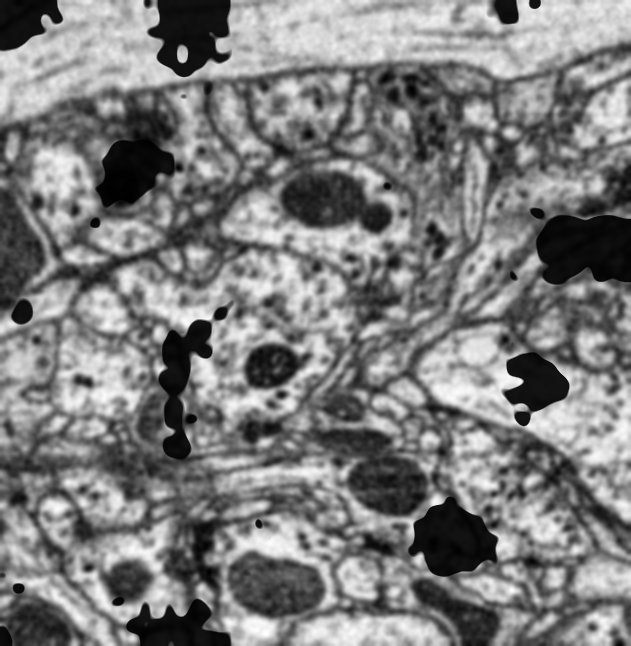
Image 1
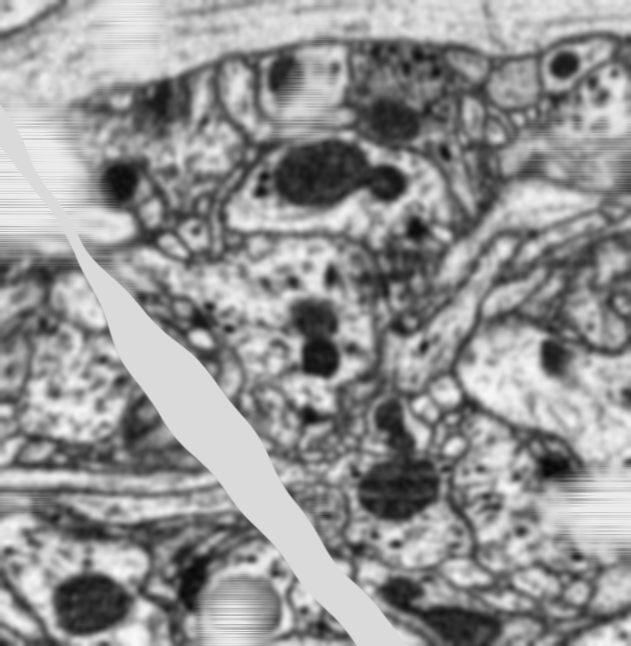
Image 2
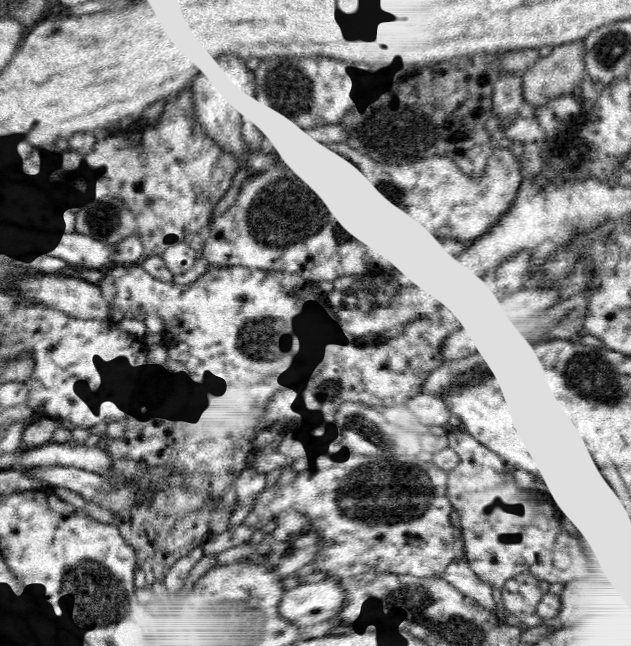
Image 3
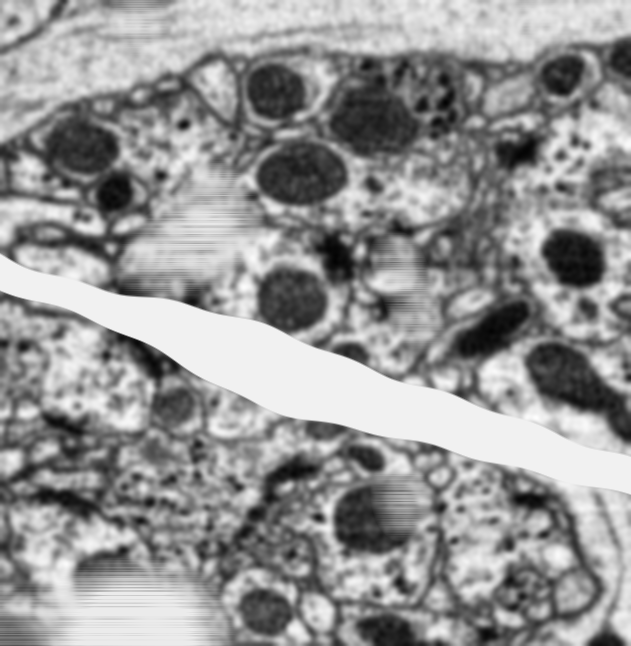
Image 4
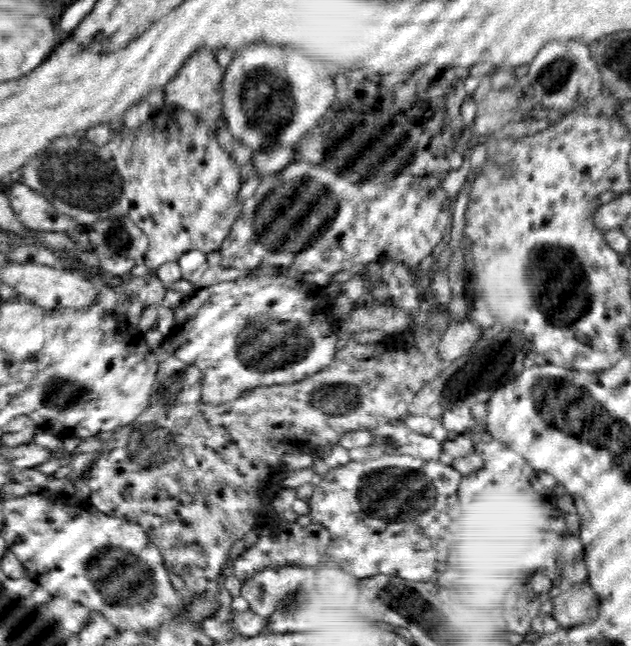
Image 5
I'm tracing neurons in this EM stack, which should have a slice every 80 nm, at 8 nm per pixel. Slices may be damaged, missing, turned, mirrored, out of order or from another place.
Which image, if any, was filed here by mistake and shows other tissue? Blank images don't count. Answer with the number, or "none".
none

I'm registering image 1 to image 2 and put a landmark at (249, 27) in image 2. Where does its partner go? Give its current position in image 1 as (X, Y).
(236, 51)

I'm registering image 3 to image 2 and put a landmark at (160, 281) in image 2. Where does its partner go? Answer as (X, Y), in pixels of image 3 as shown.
(139, 301)

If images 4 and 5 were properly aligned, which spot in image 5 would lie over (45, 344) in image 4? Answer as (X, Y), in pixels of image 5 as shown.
(43, 351)

